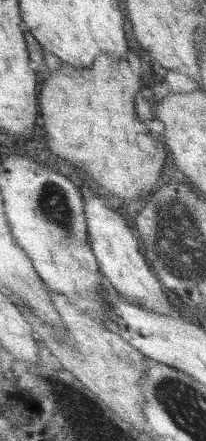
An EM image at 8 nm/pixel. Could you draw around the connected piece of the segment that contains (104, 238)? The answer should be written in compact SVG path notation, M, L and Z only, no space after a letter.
M88 197L82 201L92 251L98 259L102 275L110 281L110 285L116 289L118 295L144 311L155 311L163 316L177 314L174 307L170 305L168 296L162 291L162 283L152 273L144 255L140 255L138 239L132 233L131 220L128 220L125 215L122 217L116 213L116 210L110 211L102 197Z

